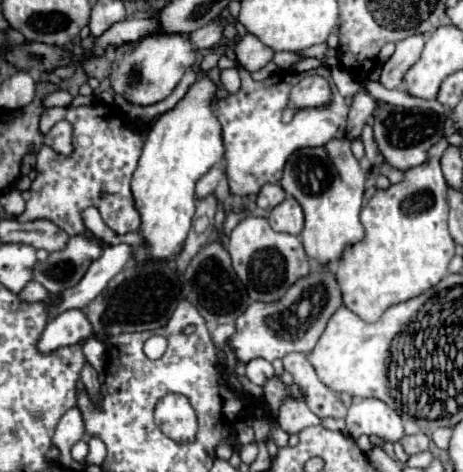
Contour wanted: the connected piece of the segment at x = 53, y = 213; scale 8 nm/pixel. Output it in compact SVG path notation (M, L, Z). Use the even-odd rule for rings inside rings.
M92 105L92 107L52 107L42 113L40 131L48 133L60 119L66 119L74 125L72 133L72 155L64 157L56 153L50 145L44 145L36 155L36 179L30 187L30 201L26 211L18 217L20 221L50 219L60 229L78 229L82 233L86 227L80 219L80 213L94 205L98 207L104 223L116 233L138 231L140 215L134 209L130 179L138 167L142 153L142 137L130 125L130 121L110 105Z

